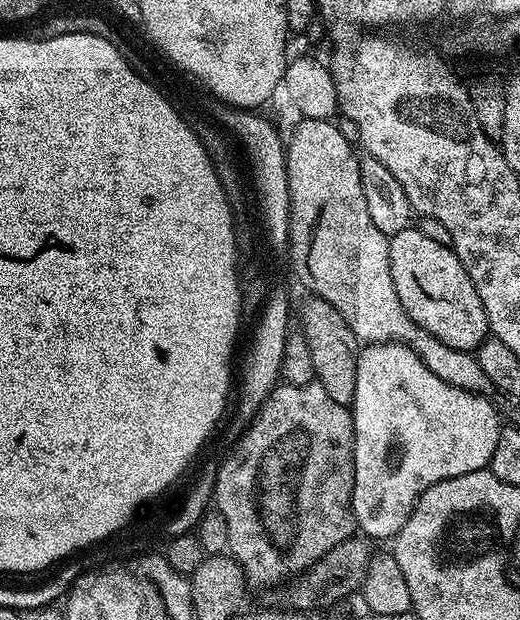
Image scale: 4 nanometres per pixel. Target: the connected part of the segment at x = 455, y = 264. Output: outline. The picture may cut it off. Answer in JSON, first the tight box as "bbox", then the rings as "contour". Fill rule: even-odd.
{"bbox":[389,225,490,352],"contour":[[[410,225],[389,240],[389,264],[391,265],[391,281],[395,281],[395,293],[399,293],[399,301],[403,309],[418,323],[424,331],[431,333],[443,345],[451,345],[451,349],[476,352],[477,346],[490,334],[487,313],[483,309],[483,301],[479,301],[479,293],[475,293],[475,285],[471,277],[467,277],[467,269],[459,261],[452,246],[431,241],[416,226]]]}

